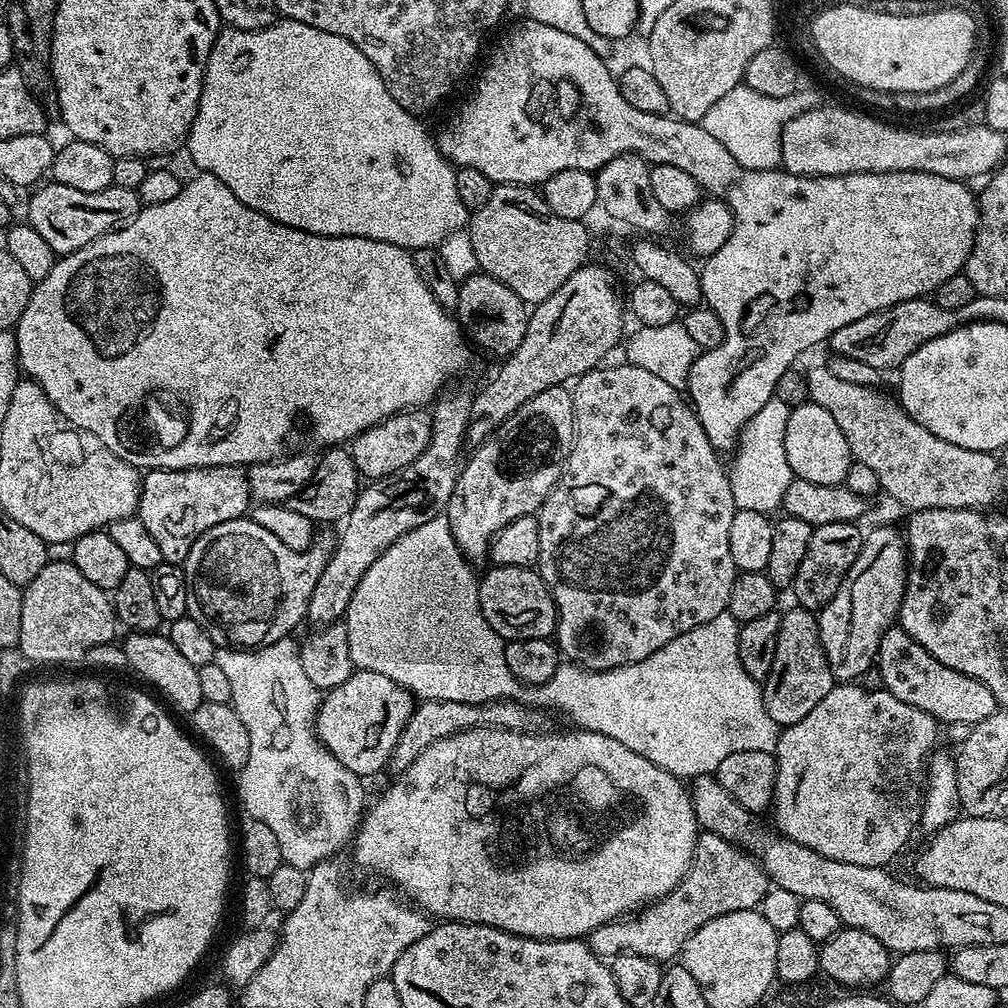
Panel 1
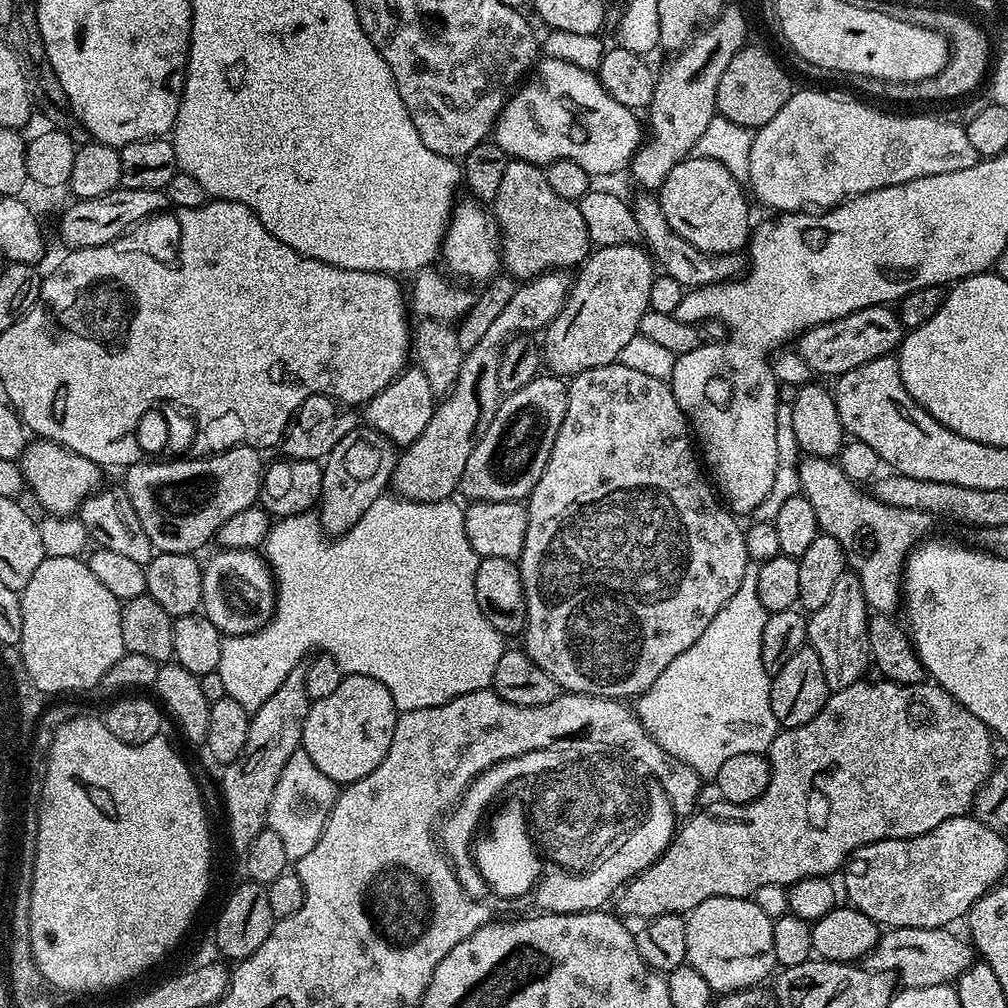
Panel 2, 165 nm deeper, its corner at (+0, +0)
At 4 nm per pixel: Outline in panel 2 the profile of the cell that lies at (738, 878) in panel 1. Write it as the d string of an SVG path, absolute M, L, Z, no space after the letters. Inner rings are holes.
M861 678L855 684L846 686L845 689L833 691L827 702L806 722L797 728L786 728L777 731L772 745L768 747L767 755L770 757L772 773L768 779L768 785L763 794L749 804L730 804L719 802L709 808L701 807L695 814L687 817L677 827L676 835L672 837L668 848L646 870L639 872L633 880L628 881L619 893L619 915L640 916L641 921L653 920L662 914L674 914L679 912L687 914L698 906L698 902L706 902L706 898L742 898L743 900L755 897L756 891L762 886L771 884L783 884L785 886L798 882L802 878L811 876L831 877L832 871L839 869L848 856L856 848L867 844L873 844L879 840L909 840L915 836L926 834L934 830L934 826L942 826L955 816L963 816L975 805L976 794L992 773L994 761L992 761L993 733L980 721L961 706L946 690L942 690L935 682L923 684L893 684L891 680L877 679L877 684L867 684L867 679Z

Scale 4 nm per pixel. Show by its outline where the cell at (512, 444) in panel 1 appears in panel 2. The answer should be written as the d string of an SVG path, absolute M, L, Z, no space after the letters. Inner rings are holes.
M555 374L535 376L522 390L507 393L500 401L500 408L494 414L490 426L481 432L470 458L466 461L466 470L460 479L459 491L474 500L518 500L523 501L534 490L538 478L542 478L542 470L546 470L546 462L550 458L550 450L554 450L554 438L558 438L558 426L562 426L562 418L568 405L568 385Z

